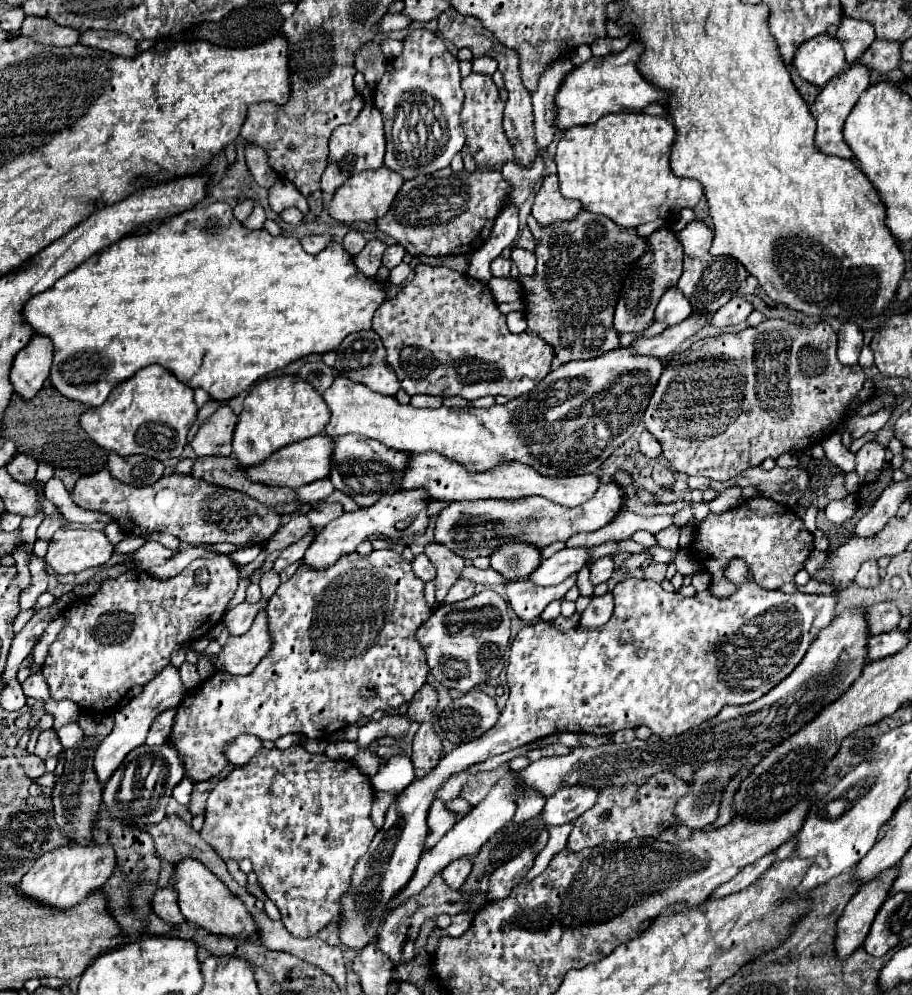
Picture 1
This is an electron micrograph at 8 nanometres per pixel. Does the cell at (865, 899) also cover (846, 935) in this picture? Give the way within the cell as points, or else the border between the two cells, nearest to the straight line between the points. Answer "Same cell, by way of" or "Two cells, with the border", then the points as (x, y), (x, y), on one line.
Same cell, by way of (858, 917)

